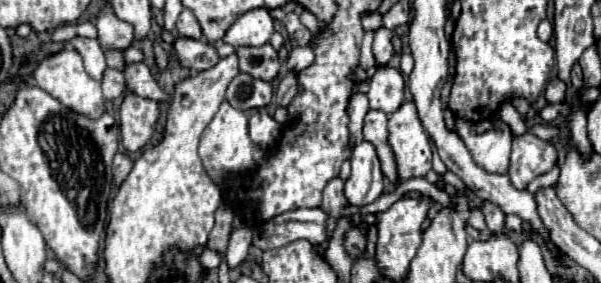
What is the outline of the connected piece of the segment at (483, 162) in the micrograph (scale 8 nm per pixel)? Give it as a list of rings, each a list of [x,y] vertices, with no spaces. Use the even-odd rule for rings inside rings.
[[[498,114],[492,118],[496,128],[484,134],[476,134],[472,138],[464,138],[466,148],[470,148],[470,154],[474,156],[474,162],[480,168],[486,168],[490,174],[502,174],[508,172],[510,166],[510,128],[502,122],[498,122]]]

